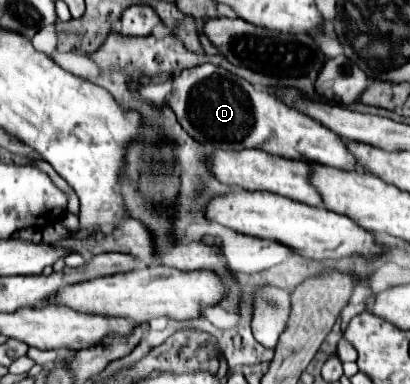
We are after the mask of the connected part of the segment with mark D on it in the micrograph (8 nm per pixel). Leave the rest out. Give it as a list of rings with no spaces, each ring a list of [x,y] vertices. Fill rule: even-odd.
[[[202,64],[194,66],[190,70],[182,70],[178,78],[172,78],[172,92],[166,96],[168,106],[174,110],[180,126],[206,150],[244,150],[244,148],[260,148],[268,154],[282,156],[282,158],[292,158],[292,160],[304,160],[304,162],[314,162],[314,164],[326,164],[342,170],[356,170],[356,158],[346,150],[346,142],[322,126],[320,122],[312,120],[306,114],[300,114],[292,106],[286,106],[282,100],[278,100],[274,94],[266,90],[256,90],[250,82],[244,78],[214,66],[214,64]]]

